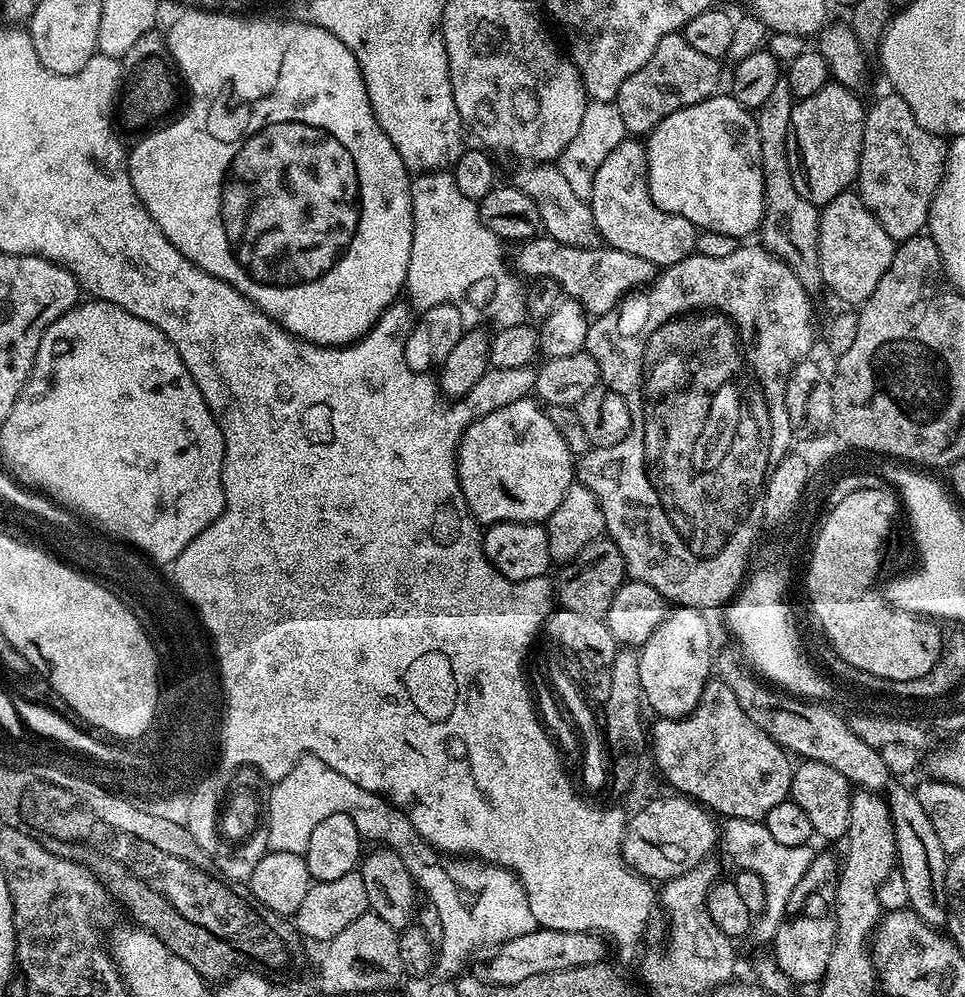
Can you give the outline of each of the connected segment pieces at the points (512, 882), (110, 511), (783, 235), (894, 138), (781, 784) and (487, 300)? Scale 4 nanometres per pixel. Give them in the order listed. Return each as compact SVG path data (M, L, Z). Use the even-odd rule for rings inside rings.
M307 754L301 755L300 759L296 761L296 765L293 766L290 771L281 778L281 780L275 781L271 785L268 793L268 806L266 815L266 827L269 830L269 849L274 852L298 852L304 853L306 846L310 842L310 834L314 834L314 826L318 826L318 822L322 822L322 818L330 818L330 814L346 814L354 822L354 826L358 826L361 837L365 841L368 840L380 840L376 842L383 842L387 847L391 848L393 852L399 854L402 858L402 862L406 862L406 870L410 870L413 881L418 885L419 891L424 892L432 899L432 904L436 907L436 916L440 919L440 948L438 944L438 964L440 960L440 973L439 975L444 978L456 978L465 971L464 963L475 954L479 948L488 948L487 950L495 949L497 946L505 944L507 940L514 940L522 934L530 934L535 932L538 925L534 914L530 910L530 902L528 901L528 895L523 886L520 885L520 877L510 868L501 868L498 864L491 864L485 862L479 858L450 858L454 860L443 860L441 853L437 851L426 840L421 840L420 835L414 830L414 826L410 822L410 818L400 808L395 808L391 802L383 796L380 796L376 792L366 790L362 786L358 786L354 782L350 782L350 778L342 778L342 774L338 774L338 770L328 767L328 765L322 762L322 758L317 756L310 756Z
M95 298L89 299L89 301L89 304L84 304L85 302L77 303L76 307L70 309L65 316L59 316L59 318L56 319L46 331L44 331L44 337L38 346L36 361L32 364L32 373L30 373L28 381L24 384L26 399L21 400L20 404L17 404L17 410L13 412L9 424L6 426L6 452L10 452L10 450L14 448L14 450L12 450L12 457L8 460L13 463L16 470L21 471L22 478L36 480L36 485L50 488L55 495L62 497L62 502L77 504L78 510L93 512L94 518L102 518L102 522L106 526L115 526L118 530L118 534L132 536L134 542L138 542L146 550L156 552L157 558L170 558L172 552L176 552L180 549L180 544L192 541L199 532L209 528L211 524L217 520L221 512L224 511L224 481L222 479L224 470L224 433L221 432L215 416L213 416L211 410L208 409L208 403L204 401L203 394L201 394L198 390L198 386L193 382L192 375L188 373L188 367L178 358L171 358L172 360L168 360L166 353L156 352L156 344L161 343L163 345L165 343L166 337L163 332L156 329L152 324L147 324L142 318L130 314L126 309L120 308L116 304L110 304L106 300L97 300Z
M782 78L778 86L774 86L770 98L762 102L755 113L758 126L758 142L762 146L762 182L764 183L764 213L758 229L759 239L763 247L772 255L790 266L807 290L820 288L820 263L818 262L818 234L820 233L820 208L806 202L802 194L794 187L794 178L790 170L788 157L788 131L790 130L790 114L794 97L787 79Z
M886 92L865 113L863 142L860 151L860 170L858 173L858 195L862 202L882 222L882 230L897 242L921 235L928 222L928 207L944 178L948 162L948 144L943 137L930 134L914 119L909 106L900 95Z
M719 678L709 679L700 704L689 716L679 720L660 718L650 728L650 756L656 759L660 772L673 784L677 793L696 801L697 804L711 810L721 812L724 818L746 818L763 821L764 815L778 802L789 799L792 791L793 761L789 753L775 744L750 718L746 718L746 710L738 706L738 698L734 698L734 690L726 686Z
M447 171L417 175L411 181L411 185L412 245L406 281L407 303L417 313L443 304L454 306L462 314L465 325L472 330L488 326L484 324L493 324L493 329L499 330L506 326L518 326L525 323L528 316L524 297L525 281L515 271L512 273L508 269L508 264L504 261L505 241L495 236L480 221L477 201L466 198L462 190L458 190L454 178Z

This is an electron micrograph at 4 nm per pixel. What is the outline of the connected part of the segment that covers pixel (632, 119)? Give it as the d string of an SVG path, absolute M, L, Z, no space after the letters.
M680 32L666 34L666 38L654 46L654 54L646 58L646 66L634 70L634 74L630 74L626 82L618 86L614 103L622 114L625 133L636 138L647 137L658 122L662 122L662 118L717 95L720 67L721 61L706 58L706 54L694 50L694 46L690 46Z

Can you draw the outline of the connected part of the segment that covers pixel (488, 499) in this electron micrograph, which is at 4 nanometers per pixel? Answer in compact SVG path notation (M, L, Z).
M525 398L483 413L466 429L456 449L456 477L460 480L467 511L481 525L502 522L538 524L547 521L548 516L558 510L562 494L566 494L573 484L574 457L566 438L558 434L558 426L550 422L547 411L535 399Z

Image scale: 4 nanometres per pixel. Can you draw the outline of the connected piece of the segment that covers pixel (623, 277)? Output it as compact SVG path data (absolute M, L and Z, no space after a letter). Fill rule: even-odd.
M547 234L537 235L523 241L518 256L519 271L525 277L546 276L560 284L561 293L567 299L576 301L585 313L601 316L616 307L625 296L635 293L652 283L658 275L657 265L637 258L634 254L622 254L607 246L579 248L566 246Z

